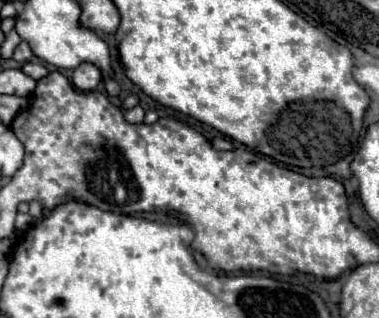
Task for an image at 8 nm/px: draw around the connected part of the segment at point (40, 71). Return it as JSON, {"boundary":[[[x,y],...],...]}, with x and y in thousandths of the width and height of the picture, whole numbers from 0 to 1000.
{"boundary":[[[66,198],[66,204],[61,204],[61,230],[77,236],[77,242],[87,242],[92,255],[108,248],[108,242],[119,242],[124,223],[129,223],[129,217],[113,211],[113,204],[103,204],[103,198]]]}

